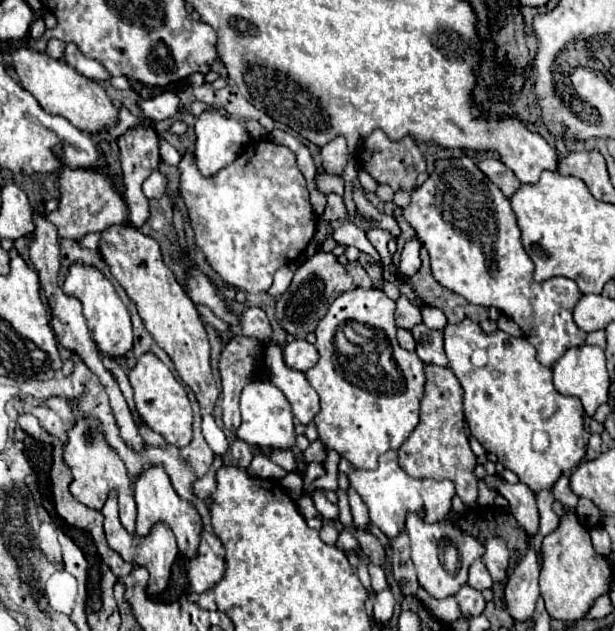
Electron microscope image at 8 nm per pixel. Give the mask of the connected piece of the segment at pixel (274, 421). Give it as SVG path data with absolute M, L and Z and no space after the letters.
M268 380L248 382L242 390L240 398L242 424L236 430L236 438L246 442L248 446L268 446L268 448L294 448L296 432L294 432L294 416L284 394Z

